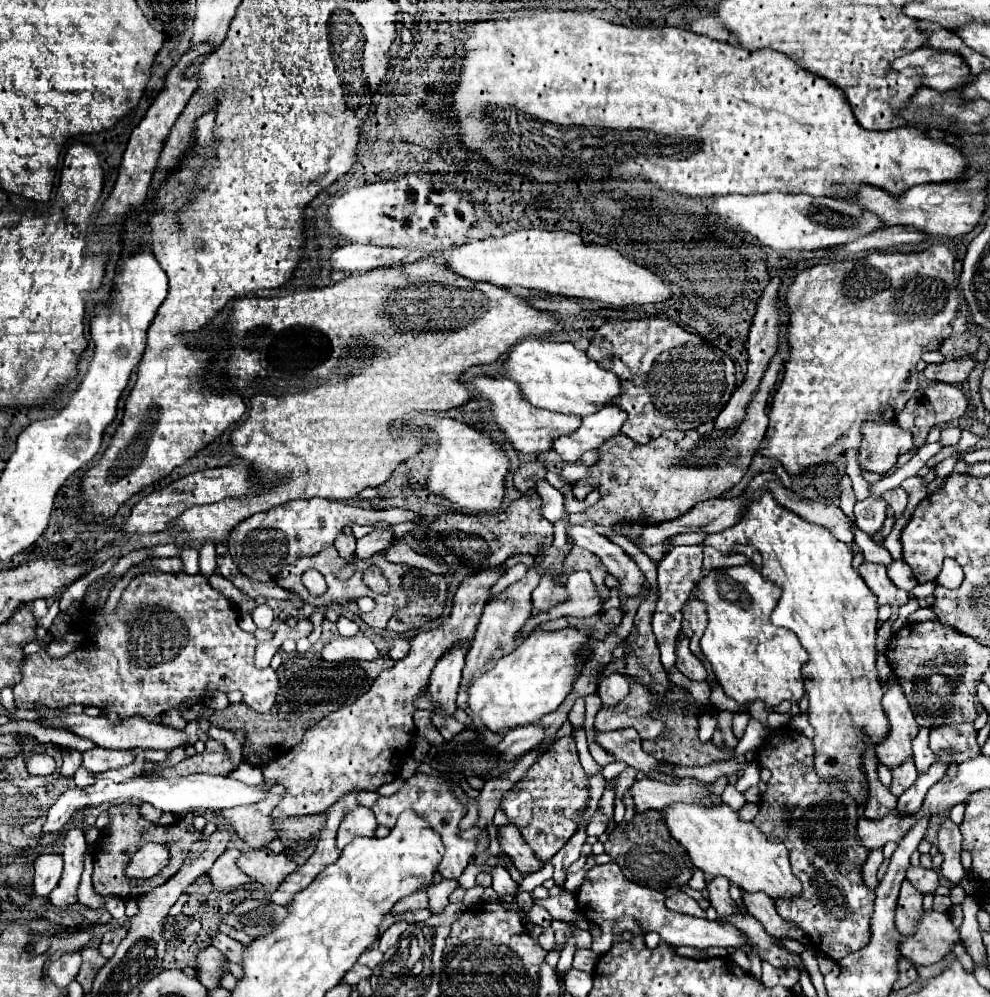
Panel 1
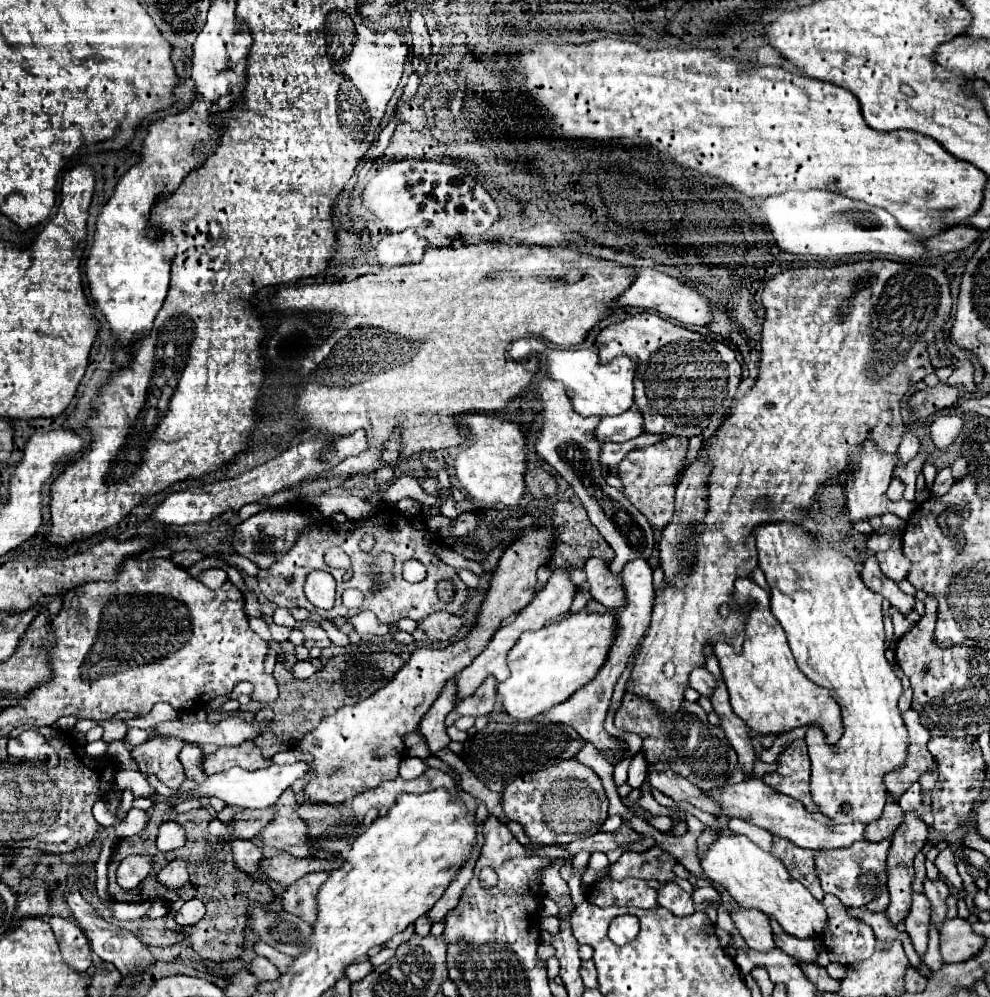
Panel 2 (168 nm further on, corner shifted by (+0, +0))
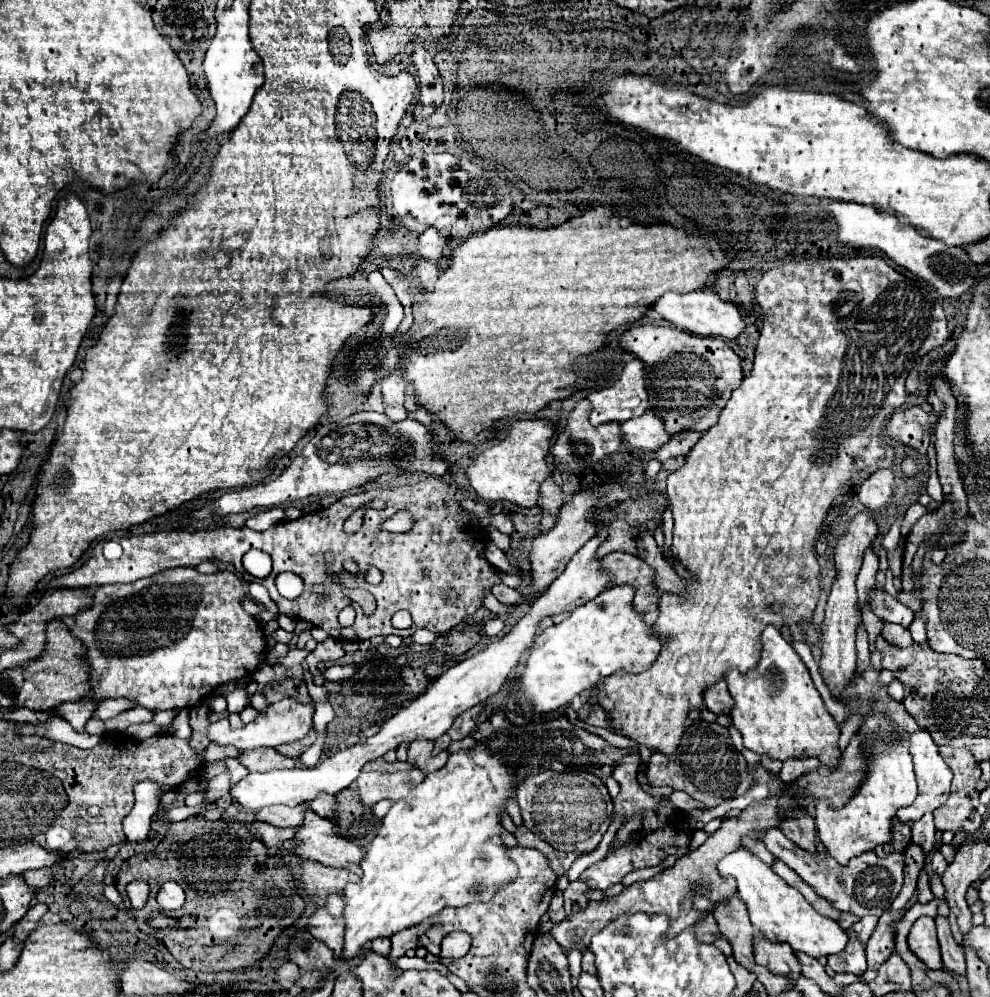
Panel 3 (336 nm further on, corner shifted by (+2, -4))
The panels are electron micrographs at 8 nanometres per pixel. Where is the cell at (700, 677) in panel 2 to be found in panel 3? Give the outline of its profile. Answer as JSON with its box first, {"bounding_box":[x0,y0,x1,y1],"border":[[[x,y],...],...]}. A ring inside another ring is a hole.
{"bounding_box":[704,679,734,715],"border":[[[724,679],[706,689],[706,693],[704,693],[704,703],[706,703],[706,707],[708,707],[712,713],[716,713],[716,715],[722,715],[722,713],[728,715],[728,713],[732,711],[734,699],[730,697]]]}

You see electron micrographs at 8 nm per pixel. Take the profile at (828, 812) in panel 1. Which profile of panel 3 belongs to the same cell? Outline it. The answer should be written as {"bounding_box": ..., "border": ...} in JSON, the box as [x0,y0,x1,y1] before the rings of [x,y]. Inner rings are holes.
{"bounding_box":[828,931,866,975],"border":[[[848,931],[848,945],[844,951],[830,955],[828,957],[828,965],[836,971],[836,973],[852,973],[852,975],[862,975],[866,971],[866,955],[864,955],[864,947],[860,945],[858,937],[854,935],[854,931]]]}

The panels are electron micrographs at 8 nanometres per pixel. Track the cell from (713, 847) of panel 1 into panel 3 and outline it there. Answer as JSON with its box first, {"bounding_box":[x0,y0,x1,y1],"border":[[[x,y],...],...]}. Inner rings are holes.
{"bounding_box":[718,849,846,959],"border":[[[738,849],[724,857],[718,863],[718,871],[722,877],[734,877],[738,881],[738,897],[746,903],[754,929],[770,941],[788,943],[794,951],[804,951],[816,959],[840,953],[846,947],[846,931],[840,929],[836,921],[820,915],[798,889],[782,881],[764,861],[760,861],[748,849]]]}

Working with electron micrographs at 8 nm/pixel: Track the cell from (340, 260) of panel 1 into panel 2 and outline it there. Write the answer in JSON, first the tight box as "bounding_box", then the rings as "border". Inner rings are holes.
{"bounding_box":[374,229,427,267],"border":[[[407,229],[404,233],[386,235],[374,247],[374,259],[380,267],[396,267],[406,263],[421,261],[427,241],[422,239],[414,229]]]}

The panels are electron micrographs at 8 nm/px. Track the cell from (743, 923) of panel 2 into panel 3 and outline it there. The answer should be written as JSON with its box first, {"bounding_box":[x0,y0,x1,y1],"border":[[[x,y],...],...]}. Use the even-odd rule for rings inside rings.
{"bounding_box":[754,937,800,981],"border":[[[754,937],[754,957],[758,965],[766,965],[770,973],[782,975],[790,981],[788,975],[800,975],[800,963],[786,943],[772,943],[766,937]]]}

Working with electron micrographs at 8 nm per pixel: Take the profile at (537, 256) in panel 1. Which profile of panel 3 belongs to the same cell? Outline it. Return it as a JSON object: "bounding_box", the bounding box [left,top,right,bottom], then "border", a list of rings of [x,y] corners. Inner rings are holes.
{"bounding_box":[652,291,746,339],"border":[[[668,291],[664,293],[654,305],[652,311],[656,311],[662,319],[674,323],[680,329],[686,329],[694,335],[706,335],[706,337],[722,337],[722,339],[738,339],[744,329],[746,323],[738,311],[738,307],[730,301],[722,301],[714,291],[694,291],[694,293],[674,293]]]}

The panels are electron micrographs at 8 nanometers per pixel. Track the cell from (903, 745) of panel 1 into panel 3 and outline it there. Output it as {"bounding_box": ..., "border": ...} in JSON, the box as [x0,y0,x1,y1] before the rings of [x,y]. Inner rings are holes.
{"bounding_box":[896,731,952,823],"border":[[[918,731],[918,733],[910,735],[910,755],[914,759],[914,773],[916,773],[916,781],[918,781],[918,797],[916,797],[912,807],[898,811],[896,817],[902,823],[918,821],[918,819],[922,819],[924,813],[932,813],[934,809],[942,807],[942,803],[946,803],[946,799],[950,795],[950,781],[952,781],[952,771],[944,763],[944,759],[940,757],[938,745],[932,741],[928,731]]]}

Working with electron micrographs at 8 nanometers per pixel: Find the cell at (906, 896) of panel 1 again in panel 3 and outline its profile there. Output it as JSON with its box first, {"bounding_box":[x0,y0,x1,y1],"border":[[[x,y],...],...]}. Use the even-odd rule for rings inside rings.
{"bounding_box":[908,917,942,969],"border":[[[920,917],[908,935],[908,945],[912,953],[924,961],[930,969],[942,969],[940,947],[936,939],[936,923],[932,917]]]}

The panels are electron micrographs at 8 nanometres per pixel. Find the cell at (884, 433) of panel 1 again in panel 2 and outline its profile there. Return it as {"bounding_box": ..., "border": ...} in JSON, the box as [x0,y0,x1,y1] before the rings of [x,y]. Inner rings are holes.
{"bounding_box":[846,441,912,523],"border":[[[864,441],[860,445],[860,465],[856,465],[856,469],[852,469],[846,479],[846,505],[850,511],[852,523],[858,519],[870,519],[874,515],[882,515],[888,511],[892,511],[898,517],[902,517],[904,521],[908,521],[908,517],[912,515],[912,503],[904,503],[904,501],[896,503],[896,501],[888,501],[884,497],[884,493],[890,485],[890,479],[892,479],[892,469],[896,465],[898,465],[898,453],[886,453],[872,441]]]}

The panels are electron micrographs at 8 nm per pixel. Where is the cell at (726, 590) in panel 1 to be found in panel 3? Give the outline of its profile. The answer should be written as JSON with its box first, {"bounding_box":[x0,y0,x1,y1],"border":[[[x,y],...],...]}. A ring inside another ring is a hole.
{"bounding_box":[726,627,842,771],"border":[[[776,627],[764,629],[762,643],[762,657],[750,673],[742,675],[738,669],[726,673],[728,691],[736,701],[730,717],[734,727],[742,733],[744,747],[778,761],[800,759],[802,755],[816,757],[830,767],[830,771],[836,771],[842,757],[838,749],[840,727],[826,711],[804,661]]]}

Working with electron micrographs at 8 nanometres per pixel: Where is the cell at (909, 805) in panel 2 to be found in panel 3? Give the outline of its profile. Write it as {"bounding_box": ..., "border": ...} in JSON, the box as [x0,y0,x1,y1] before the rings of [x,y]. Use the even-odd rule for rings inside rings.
{"bounding_box":[912,813,934,855],"border":[[[926,813],[920,821],[912,823],[912,843],[920,845],[924,849],[924,855],[928,855],[934,847],[934,817],[930,813]]]}

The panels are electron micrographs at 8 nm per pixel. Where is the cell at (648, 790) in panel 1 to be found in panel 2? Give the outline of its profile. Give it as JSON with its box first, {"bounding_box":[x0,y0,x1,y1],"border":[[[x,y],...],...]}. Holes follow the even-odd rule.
{"bounding_box":[704,779,864,849],"border":[[[748,779],[738,785],[722,785],[714,787],[710,791],[704,791],[704,795],[712,797],[714,803],[720,807],[722,813],[730,817],[740,817],[752,825],[758,825],[772,835],[790,839],[798,847],[806,849],[844,849],[850,847],[856,841],[864,839],[864,823],[848,823],[848,825],[836,825],[822,813],[808,813],[804,805],[798,799],[792,799],[784,793],[774,791],[760,779]]]}

